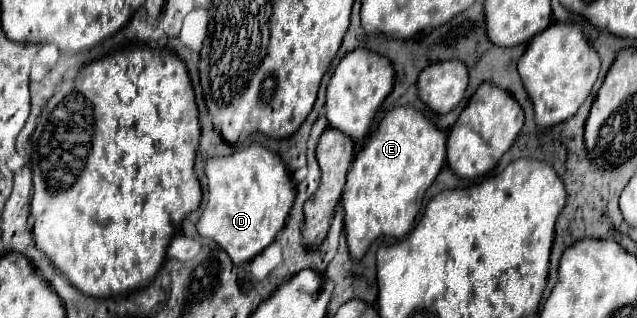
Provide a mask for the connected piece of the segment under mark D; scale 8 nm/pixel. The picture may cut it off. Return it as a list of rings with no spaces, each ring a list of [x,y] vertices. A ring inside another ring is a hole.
[[[250,143],[232,155],[208,159],[204,175],[208,179],[208,203],[196,223],[200,237],[216,241],[234,265],[250,263],[282,231],[296,197],[280,155],[260,143]]]

